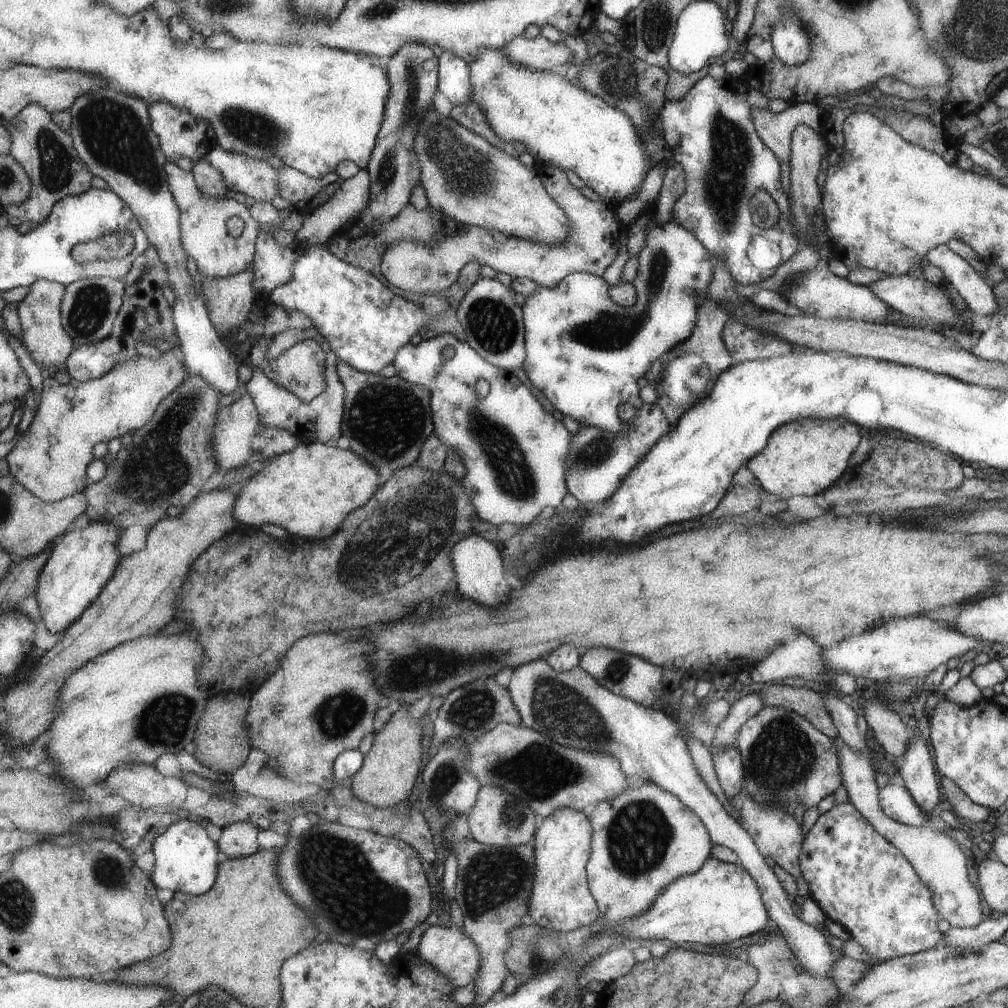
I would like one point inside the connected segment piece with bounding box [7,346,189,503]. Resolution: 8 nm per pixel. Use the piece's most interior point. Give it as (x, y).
(51, 458)

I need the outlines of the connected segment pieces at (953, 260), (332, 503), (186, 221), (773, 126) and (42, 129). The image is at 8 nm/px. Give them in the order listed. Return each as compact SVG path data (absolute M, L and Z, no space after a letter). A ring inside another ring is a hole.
M946 244L927 251L924 262L931 263L943 273L946 283L957 291L969 312L987 316L995 314L1001 308L995 300L992 287Z
M300 441L293 451L275 455L267 466L241 484L232 515L239 525L259 528L261 524L275 524L293 536L315 542L333 535L347 514L365 504L377 490L376 468L351 449L339 449L331 444L314 441Z
M174 161L166 163L166 173L169 176L171 192L174 194L180 208L179 211L182 214L181 228L183 244L188 252L188 256L191 256L196 261L198 272L201 272L206 277L228 277L229 275L234 275L241 270L247 269L254 260L254 242L259 231L258 224L249 215L248 203L240 198L232 199L223 196L218 199L212 199L211 197L203 196L198 187L196 176L191 171L185 171L183 168L177 167ZM233 215L241 218L244 224L241 234L236 238L231 237L227 233L227 229L225 229L225 221Z
M795 103L780 113L765 108L752 111L752 121L761 142L773 152L779 162L788 162L790 157L790 135L798 124L821 128L824 109L813 103Z
M28 104L28 107L21 111L6 129L11 136L9 154L23 165L32 180L29 198L21 204L4 208L11 225L21 226L23 222L28 222L38 227L49 218L59 200L71 195L82 195L91 188L94 174L77 152L73 135L70 131L64 131L43 105Z

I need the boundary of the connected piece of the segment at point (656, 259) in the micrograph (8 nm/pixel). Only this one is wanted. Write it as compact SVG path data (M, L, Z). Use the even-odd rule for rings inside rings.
M673 216L660 225L654 217L644 220L644 243L636 254L637 270L631 282L636 299L631 306L617 312L621 320L601 320L601 312L595 316L595 276L587 273L564 276L553 288L537 285L535 292L525 299L521 307L524 322L524 359L521 367L529 382L564 416L573 418L579 424L607 429L618 435L626 433L634 423L621 422L617 417L617 406L628 402L634 409L641 407L635 380L643 376L645 368L649 368L655 358L673 350L677 342L689 338L698 320L698 312L695 312L697 296L713 278L712 254L689 229L683 228Z

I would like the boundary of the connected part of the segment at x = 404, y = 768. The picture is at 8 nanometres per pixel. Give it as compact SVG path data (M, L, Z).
M399 704L383 728L374 733L369 751L362 758L361 768L350 776L350 789L355 798L379 808L392 807L397 805L397 802L407 802L405 798L408 798L409 790L416 784L415 778L421 768L419 764L421 726L409 718L412 704Z

